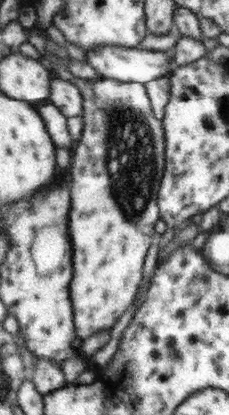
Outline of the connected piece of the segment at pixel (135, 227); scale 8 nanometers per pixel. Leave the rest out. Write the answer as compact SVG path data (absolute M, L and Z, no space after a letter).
M34 27L28 31L28 42L39 50L41 59L48 64L55 77L74 83L83 95L84 128L78 145L73 149L69 168L73 182L70 228L76 265L71 299L75 305L77 334L85 341L101 331L112 329L128 307L134 306L144 275L144 259L150 255L150 245L156 243L158 237L154 225L161 219L159 189L166 166L167 136L163 120L155 116L147 84L104 77L93 81L74 77L56 56L43 50L45 39L39 29Z

